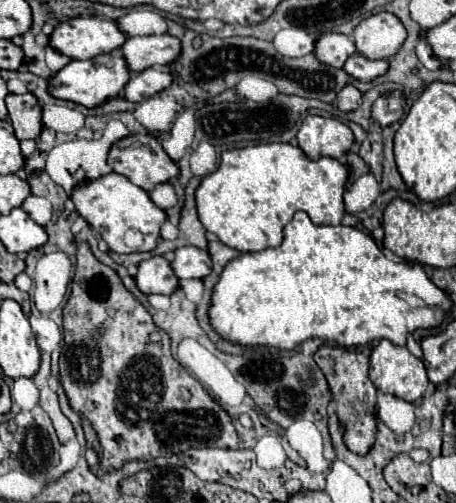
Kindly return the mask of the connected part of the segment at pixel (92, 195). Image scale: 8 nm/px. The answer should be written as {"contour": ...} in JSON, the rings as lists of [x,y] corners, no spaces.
{"contour":[[[110,172],[98,180],[86,182],[84,186],[78,186],[72,196],[70,196],[76,204],[76,210],[80,216],[84,216],[88,220],[88,224],[100,232],[100,236],[108,242],[112,252],[118,254],[130,254],[134,252],[132,248],[128,248],[124,244],[124,234],[130,228],[136,228],[144,234],[144,244],[138,248],[138,252],[150,252],[158,246],[160,242],[160,226],[166,222],[166,212],[162,208],[158,208],[150,194],[146,190],[142,190],[140,186],[132,184],[126,176]]]}

